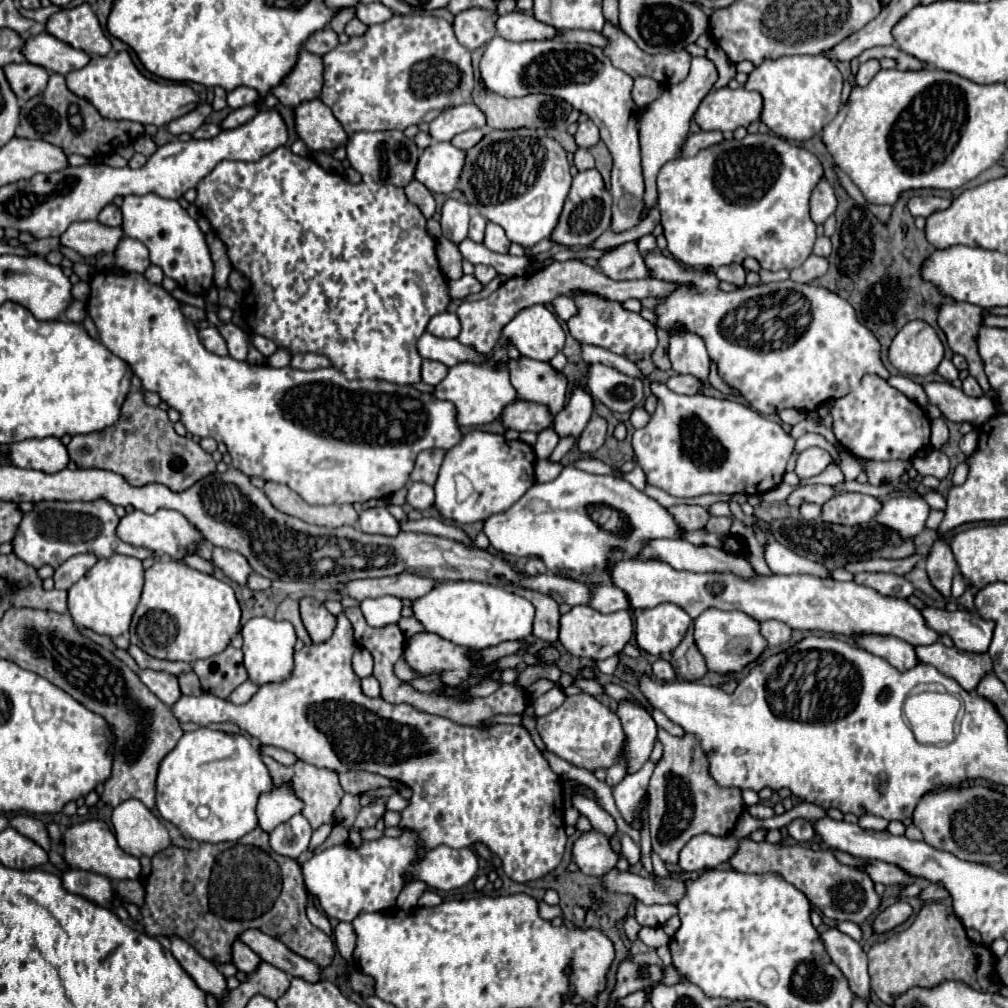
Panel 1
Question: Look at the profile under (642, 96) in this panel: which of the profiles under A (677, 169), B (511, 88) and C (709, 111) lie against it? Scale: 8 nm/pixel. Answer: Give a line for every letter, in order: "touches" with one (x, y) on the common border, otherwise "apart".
A: apart
B: touches (632, 98)
C: apart

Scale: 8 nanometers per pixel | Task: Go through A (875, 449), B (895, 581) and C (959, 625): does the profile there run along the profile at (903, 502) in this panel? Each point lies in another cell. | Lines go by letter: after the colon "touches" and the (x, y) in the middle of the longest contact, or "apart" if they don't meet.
A: apart
B: apart
C: apart

